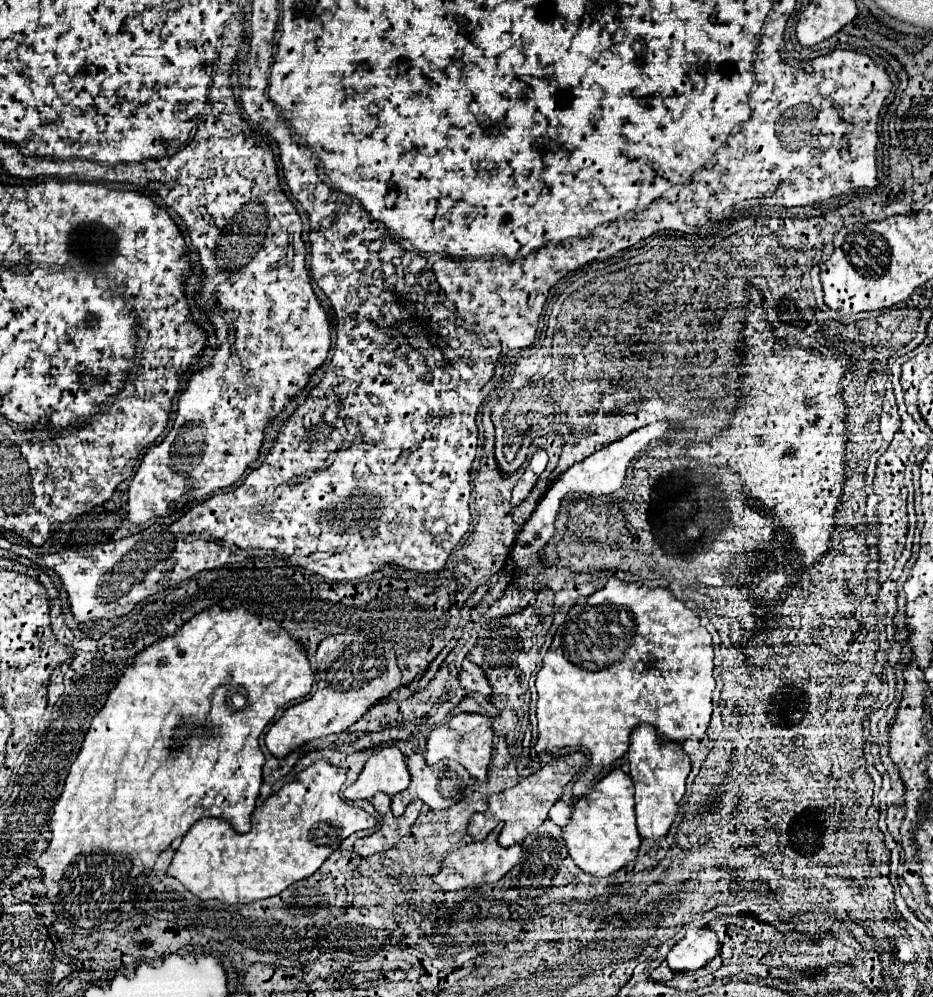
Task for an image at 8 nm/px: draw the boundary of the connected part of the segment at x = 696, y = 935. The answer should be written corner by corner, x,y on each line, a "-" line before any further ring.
690,928
666,956
670,970
690,972
706,966
718,952
718,938
710,928

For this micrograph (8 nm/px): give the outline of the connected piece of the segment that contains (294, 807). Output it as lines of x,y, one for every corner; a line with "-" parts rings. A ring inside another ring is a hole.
318,760
306,770
302,770
294,782
284,784
278,792
268,796
266,802
252,812
252,830
248,834
238,834
228,820
200,818
182,838
182,844
174,854
168,874
180,880
192,894
196,894
202,900
214,898
226,904
236,904
236,902
246,904
280,894
292,882
312,876
350,834
376,826
374,816
370,816
362,808
346,804
340,798
338,792
344,782
346,782
346,772
342,768

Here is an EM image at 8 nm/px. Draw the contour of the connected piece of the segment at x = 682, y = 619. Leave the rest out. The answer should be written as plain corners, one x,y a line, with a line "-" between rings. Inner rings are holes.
610,578
606,582
606,586
598,592
594,592
592,596
588,596
584,604
576,604
570,608
564,624
558,626
554,640
552,640
552,646
548,648
548,652
544,656
544,666
540,668
540,672
536,676
536,688
538,688
538,742
534,747
536,753
540,754
561,748
584,748
586,752
590,752
590,762
596,762
598,768
604,768
628,752
630,732
642,722
656,726
656,730
662,736
668,736
668,738
678,740
678,742
684,742
690,736
702,738
708,724
710,724
712,692
716,688
712,650
714,648
712,648
710,632
700,624
700,618
692,610
686,608
684,602
674,598
674,594
668,588
648,588
644,584
622,582
618,578

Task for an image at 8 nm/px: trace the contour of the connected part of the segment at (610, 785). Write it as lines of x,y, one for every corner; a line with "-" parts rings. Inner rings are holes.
614,768
600,782
596,782
590,792
574,802
570,822
562,828
562,838
576,866
596,878
610,876
628,862
636,860
640,834
636,830
632,778
622,768

